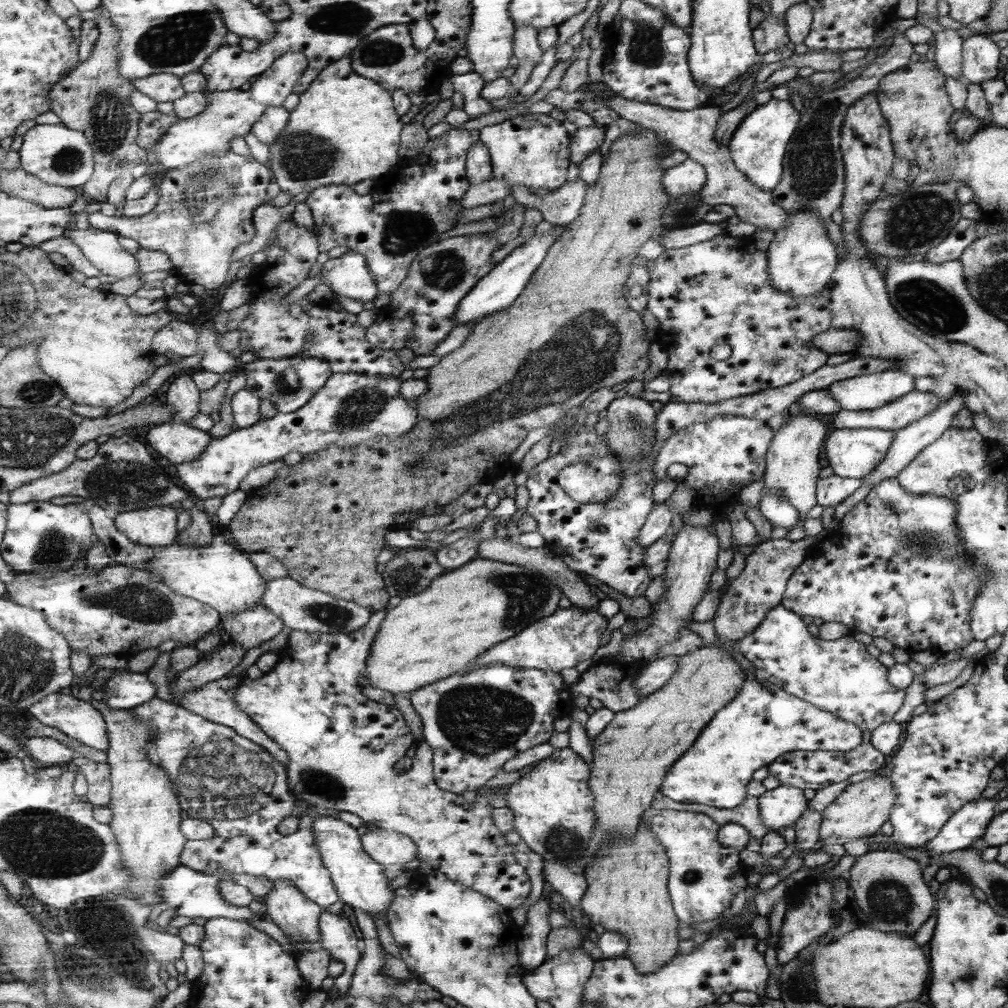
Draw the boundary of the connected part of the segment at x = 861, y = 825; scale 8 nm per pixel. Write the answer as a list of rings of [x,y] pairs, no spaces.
[[[880,775],[860,782],[850,783],[822,812],[823,819],[819,830],[819,846],[824,844],[844,844],[862,838],[870,837],[884,822],[892,816],[893,806],[897,802],[897,787],[890,777]]]

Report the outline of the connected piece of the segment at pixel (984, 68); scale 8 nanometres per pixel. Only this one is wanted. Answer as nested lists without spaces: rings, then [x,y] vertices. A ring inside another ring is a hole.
[[[981,32],[963,40],[962,58],[962,79],[973,86],[983,80],[996,79],[1002,73],[1001,48]]]

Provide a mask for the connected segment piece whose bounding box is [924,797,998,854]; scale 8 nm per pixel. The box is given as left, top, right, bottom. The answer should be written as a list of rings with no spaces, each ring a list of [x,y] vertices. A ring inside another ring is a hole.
[[[980,797],[967,802],[944,825],[941,832],[924,846],[928,854],[951,853],[975,845],[997,813],[995,798]]]

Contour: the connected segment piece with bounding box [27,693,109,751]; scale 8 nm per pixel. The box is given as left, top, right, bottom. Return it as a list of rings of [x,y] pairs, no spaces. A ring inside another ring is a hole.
[[[50,694],[30,705],[27,710],[46,726],[57,728],[67,734],[71,741],[80,741],[98,751],[109,749],[109,737],[104,717],[100,710],[96,709],[90,702],[78,700],[70,694]]]

